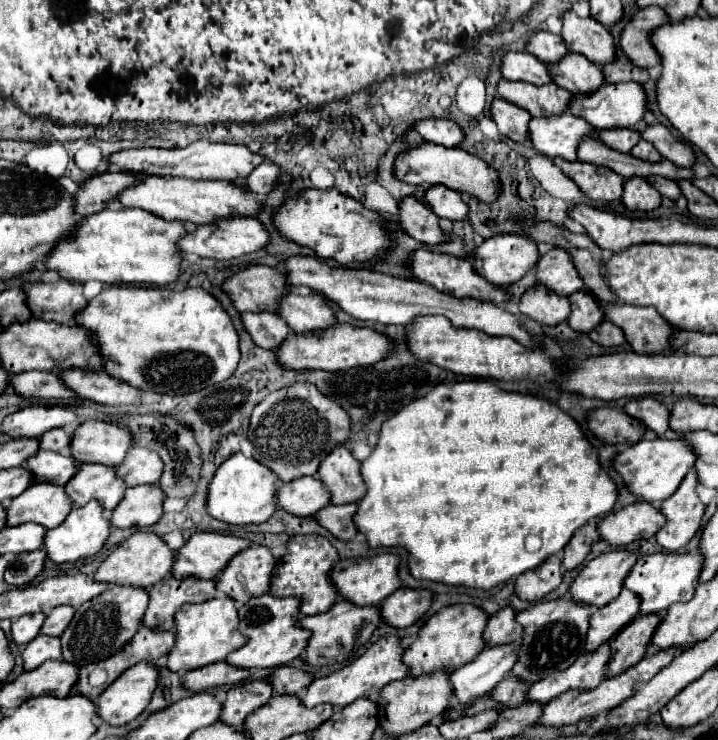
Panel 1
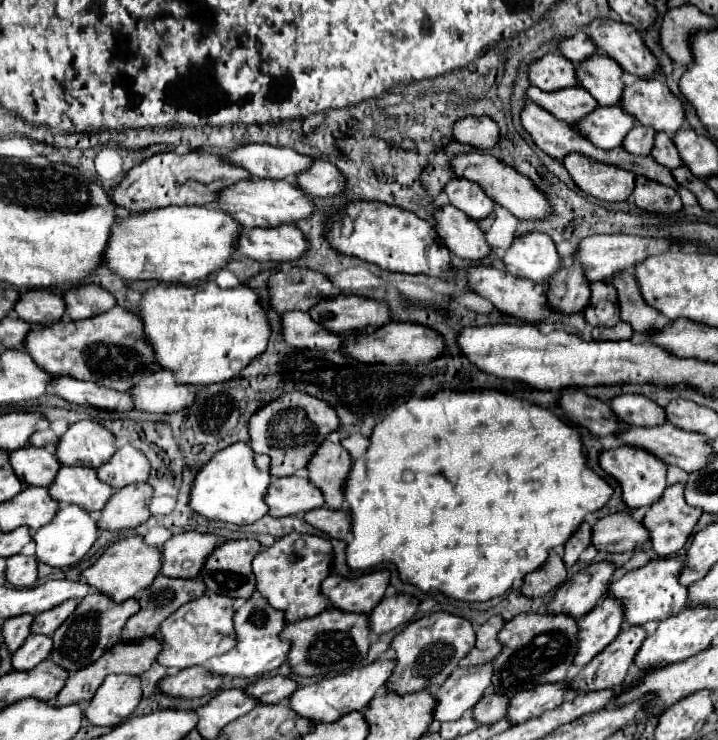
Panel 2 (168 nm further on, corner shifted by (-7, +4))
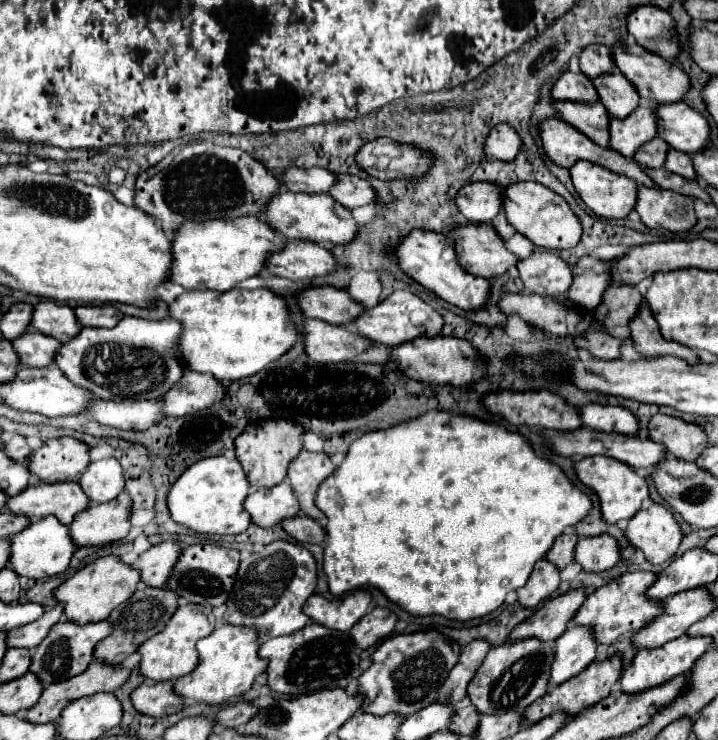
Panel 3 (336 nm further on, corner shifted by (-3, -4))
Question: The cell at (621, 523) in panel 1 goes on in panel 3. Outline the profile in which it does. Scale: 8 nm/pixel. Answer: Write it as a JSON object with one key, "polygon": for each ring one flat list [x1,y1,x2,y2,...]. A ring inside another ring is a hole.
{"polygon":[[594,536,594,538,580,538,574,550,574,562,578,562,584,572,602,572,612,568,620,560,618,542,608,536]]}

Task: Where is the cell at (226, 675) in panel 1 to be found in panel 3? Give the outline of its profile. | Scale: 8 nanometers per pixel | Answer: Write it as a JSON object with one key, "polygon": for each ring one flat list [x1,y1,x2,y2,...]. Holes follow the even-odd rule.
{"polygon":[[170,682,140,684,136,690,132,690,130,700,132,700,132,706,140,714,152,716,152,718,162,718,162,716,174,714,174,712,182,710,182,706,184,706,184,702,180,702,180,700,176,700,176,696,172,696]]}

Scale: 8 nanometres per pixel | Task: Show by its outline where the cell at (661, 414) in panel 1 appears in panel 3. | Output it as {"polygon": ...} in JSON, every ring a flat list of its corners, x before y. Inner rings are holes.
{"polygon":[[586,404,578,408,582,426,598,430,598,432,616,432,616,434,638,434,638,420,622,406,602,406,602,404]]}

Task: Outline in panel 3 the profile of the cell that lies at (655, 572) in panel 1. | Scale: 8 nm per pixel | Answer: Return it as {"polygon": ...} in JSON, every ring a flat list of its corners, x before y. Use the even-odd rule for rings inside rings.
{"polygon":[[628,572,618,576,616,580,610,580,608,584,596,588,586,596,584,604,574,616,574,622,580,626,592,626,592,636,598,644,612,644,612,640,620,634,638,632,644,624,648,624,648,620,652,620,652,616,660,614,660,602,650,602,644,596,654,578,656,574,652,572]]}

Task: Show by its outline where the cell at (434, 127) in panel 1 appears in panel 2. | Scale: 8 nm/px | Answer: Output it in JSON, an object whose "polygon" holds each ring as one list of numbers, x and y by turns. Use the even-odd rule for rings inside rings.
{"polygon":[[466,116,466,118,460,118,454,122,452,136,456,142,470,144,478,150,488,150,498,140,498,126,486,116,484,118]]}

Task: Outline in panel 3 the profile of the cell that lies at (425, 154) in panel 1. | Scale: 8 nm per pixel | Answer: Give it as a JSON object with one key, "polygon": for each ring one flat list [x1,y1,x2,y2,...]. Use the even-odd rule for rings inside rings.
{"polygon":[[520,182,504,190,504,212,508,222,544,250,568,250,574,248,582,238,582,224,572,212,570,204,550,188,538,182]]}

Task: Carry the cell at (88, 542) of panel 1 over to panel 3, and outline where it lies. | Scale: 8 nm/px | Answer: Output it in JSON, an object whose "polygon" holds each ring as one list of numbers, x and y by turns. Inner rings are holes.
{"polygon":[[54,516,36,520,34,524,26,526,22,532,18,532,10,538,12,570,24,578,44,578,44,576,62,574,68,568,72,554,74,554,74,542,68,534,68,528,64,524,60,524]]}

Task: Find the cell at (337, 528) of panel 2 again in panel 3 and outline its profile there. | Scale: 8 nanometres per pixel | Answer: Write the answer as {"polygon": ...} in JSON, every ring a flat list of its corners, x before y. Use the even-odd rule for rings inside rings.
{"polygon":[[294,516,280,522,282,528,300,544,322,544,324,542,324,528,312,520,310,516]]}

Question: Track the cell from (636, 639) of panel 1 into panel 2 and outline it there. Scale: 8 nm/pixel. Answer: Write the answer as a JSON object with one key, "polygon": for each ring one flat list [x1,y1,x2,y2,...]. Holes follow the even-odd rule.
{"polygon":[[626,626,600,656,596,656,580,674,570,682,578,690,602,690,616,688,626,680,628,668,634,662,642,642,646,638,644,626]]}

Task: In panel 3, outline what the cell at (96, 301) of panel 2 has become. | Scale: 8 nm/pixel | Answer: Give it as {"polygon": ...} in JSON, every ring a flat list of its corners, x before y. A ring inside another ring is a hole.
{"polygon":[[78,306,76,316,82,326,92,328,114,328,124,314,114,306]]}

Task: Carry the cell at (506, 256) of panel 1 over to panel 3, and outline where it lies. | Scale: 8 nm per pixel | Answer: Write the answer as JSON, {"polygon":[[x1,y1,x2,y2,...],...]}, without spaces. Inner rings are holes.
{"polygon":[[538,252,518,262,524,288,534,294,562,296,572,286,572,270,556,252]]}

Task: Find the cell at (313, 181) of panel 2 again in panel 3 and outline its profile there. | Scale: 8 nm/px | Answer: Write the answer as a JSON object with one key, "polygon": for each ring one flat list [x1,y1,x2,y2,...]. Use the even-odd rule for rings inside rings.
{"polygon":[[340,174,340,180,330,188,330,196,350,210,376,202,376,190,366,180,348,174]]}

